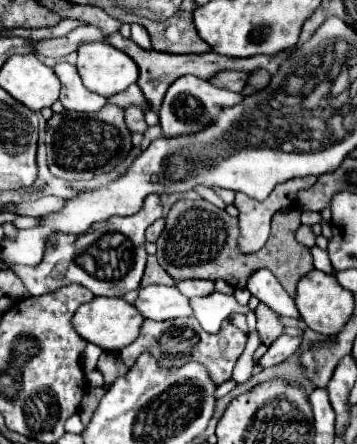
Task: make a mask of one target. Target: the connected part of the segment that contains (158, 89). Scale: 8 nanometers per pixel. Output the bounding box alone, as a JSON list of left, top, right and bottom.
[109,33,297,111]

